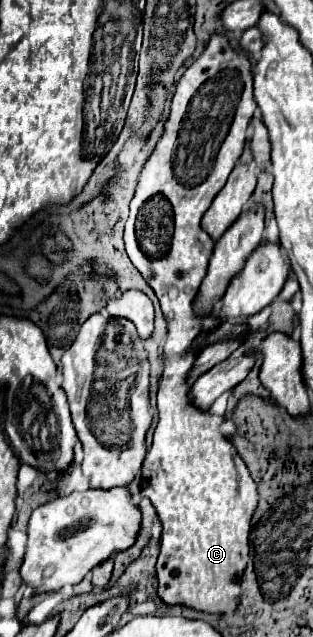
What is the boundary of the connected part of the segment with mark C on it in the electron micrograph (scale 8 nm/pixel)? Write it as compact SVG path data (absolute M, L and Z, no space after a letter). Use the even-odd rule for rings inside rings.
M212 33L202 55L184 71L174 87L164 133L140 171L124 231L126 253L146 283L154 289L168 327L164 343L164 371L158 389L160 421L142 467L142 489L162 521L162 541L156 563L156 595L166 605L182 605L202 613L234 613L240 607L242 587L238 581L248 565L250 521L258 505L256 483L252 481L232 441L220 431L224 417L192 407L192 397L188 393L188 373L200 355L200 351L194 351L192 343L196 343L198 335L212 333L222 325L218 309L206 317L198 315L194 309L194 299L214 249L212 237L202 229L202 217L218 191L226 185L228 175L244 151L248 139L246 129L258 107L252 91L252 65L248 55L234 51L226 35Z

